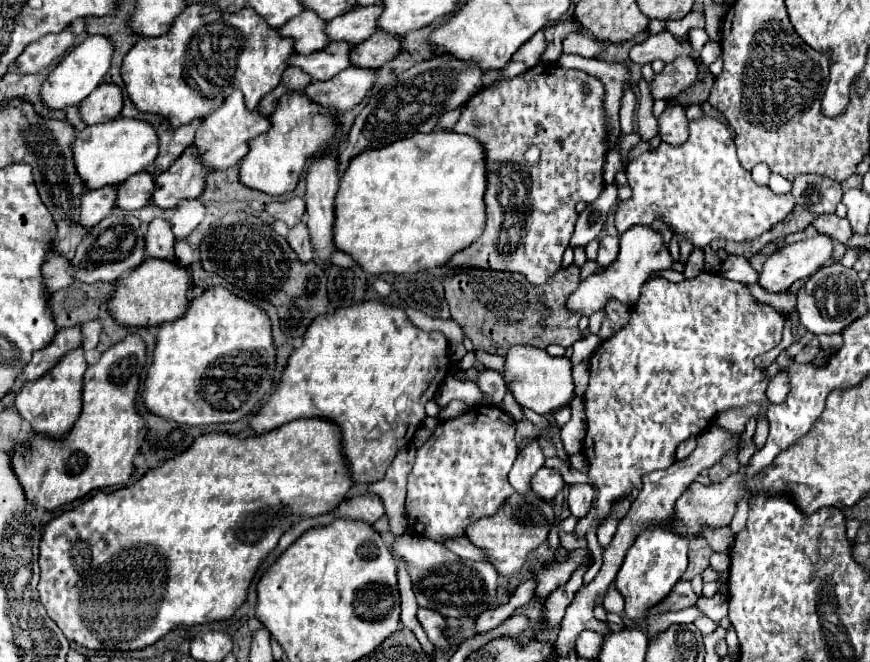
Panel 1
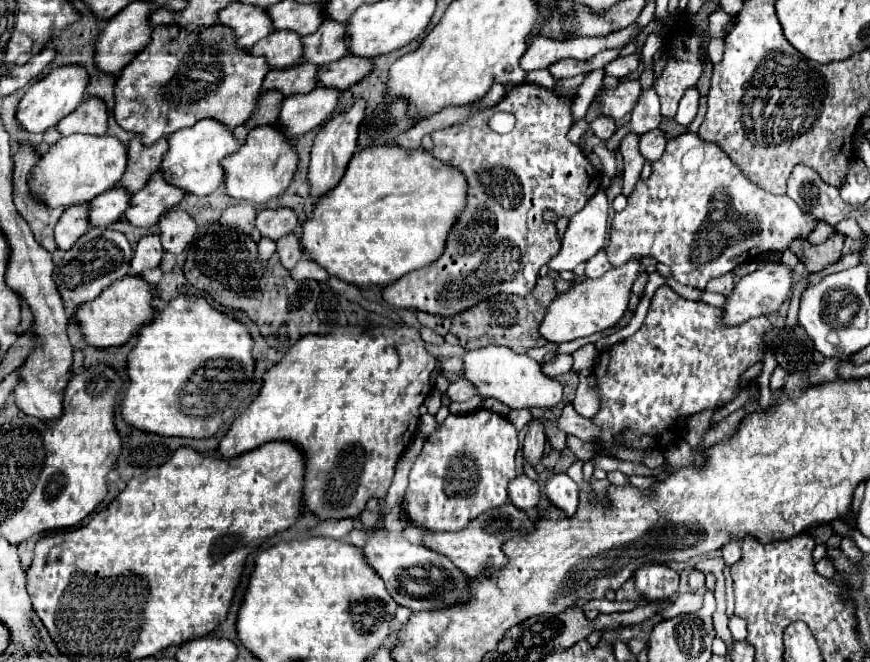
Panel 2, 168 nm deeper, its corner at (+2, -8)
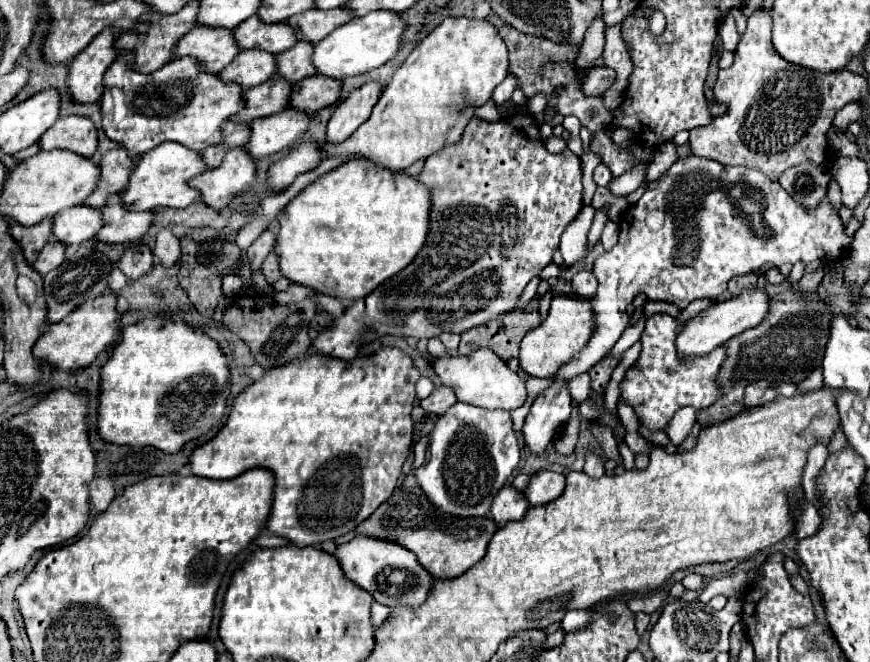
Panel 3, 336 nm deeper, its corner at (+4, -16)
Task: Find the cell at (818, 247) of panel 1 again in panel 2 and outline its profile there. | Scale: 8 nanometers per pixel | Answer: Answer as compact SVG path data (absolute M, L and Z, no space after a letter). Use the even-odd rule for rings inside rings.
M767 262L763 266L759 266L753 274L743 276L737 284L733 294L729 296L723 312L725 312L725 324L741 324L749 318L755 316L763 316L763 314L771 314L775 310L779 310L779 306L785 302L785 298L789 296L791 288L795 286L793 280L793 268L783 264L783 262Z

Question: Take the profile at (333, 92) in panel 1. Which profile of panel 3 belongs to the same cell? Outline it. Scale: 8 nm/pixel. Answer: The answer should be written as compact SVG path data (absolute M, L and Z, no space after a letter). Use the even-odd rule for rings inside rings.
M285 108L275 116L265 116L253 120L249 124L249 140L245 150L251 158L265 158L281 152L283 148L293 146L309 126L311 116L305 112L295 112L293 108Z

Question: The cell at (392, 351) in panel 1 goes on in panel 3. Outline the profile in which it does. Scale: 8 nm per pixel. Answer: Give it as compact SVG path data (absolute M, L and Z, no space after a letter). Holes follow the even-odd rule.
M383 348L377 354L369 356L369 358L355 358L351 362L345 360L335 360L329 356L321 356L321 354L311 354L305 360L295 360L295 364L287 364L287 368L275 368L275 370L267 370L263 374L261 380L253 382L251 386L247 386L233 402L233 408L227 416L227 422L223 424L223 428L215 434L215 438L211 438L209 442L205 442L203 446L195 448L189 456L189 468L195 476L201 478L215 478L215 480L229 480L229 478L237 478L239 474L251 470L251 468L265 468L271 470L275 476L275 488L273 488L273 502L271 502L271 516L267 520L267 530L275 536L287 538L291 544L295 546L317 546L325 540L333 540L341 534L347 534L351 530L355 530L357 524L361 524L367 516L371 516L371 512L375 512L375 508L379 504L383 504L395 490L395 486L399 484L401 478L401 466L405 462L405 454L409 450L409 446L413 444L413 420L411 420L411 410L413 410L413 402L415 402L415 382L421 378L419 370L413 366L413 360L401 352L399 348Z

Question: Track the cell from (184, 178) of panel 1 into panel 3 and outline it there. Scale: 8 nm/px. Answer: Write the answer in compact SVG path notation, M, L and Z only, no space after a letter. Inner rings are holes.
M111 194L107 204L101 208L103 228L97 232L95 240L103 244L119 244L119 242L137 242L149 230L155 212L127 212L123 204L119 204L119 194Z

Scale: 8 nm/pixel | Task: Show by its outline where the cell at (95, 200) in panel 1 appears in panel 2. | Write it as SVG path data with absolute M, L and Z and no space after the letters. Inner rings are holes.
M89 204L69 206L55 228L55 242L59 250L69 250L89 228Z

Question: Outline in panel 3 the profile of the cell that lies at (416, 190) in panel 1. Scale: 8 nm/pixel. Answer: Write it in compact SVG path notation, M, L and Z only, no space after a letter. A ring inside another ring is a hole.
M349 160L341 166L337 166L335 170L323 174L321 178L317 178L315 182L311 182L309 186L305 186L295 198L291 198L291 202L283 208L283 218L279 220L279 228L277 228L277 242L275 242L275 256L279 258L279 270L281 274L295 284L301 286L309 286L321 294L333 296L333 298L341 298L341 300L359 300L365 298L367 294L371 294L383 280L387 280L389 276L393 276L395 272L399 272L399 268L405 268L407 264L411 264L411 260L415 258L415 254L419 252L419 246L423 244L423 240L427 238L427 212L431 210L431 198L427 196L427 188L423 188L423 184L417 182L417 178L411 178L407 174L399 174L399 172L387 172L381 170L377 166L373 166L371 162L365 160Z

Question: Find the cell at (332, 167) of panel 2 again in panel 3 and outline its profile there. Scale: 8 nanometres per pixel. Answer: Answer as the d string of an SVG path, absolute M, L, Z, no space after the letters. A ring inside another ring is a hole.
M371 80L353 90L345 100L341 100L327 124L327 142L337 144L347 140L371 116L371 110L377 104L379 96L381 82Z

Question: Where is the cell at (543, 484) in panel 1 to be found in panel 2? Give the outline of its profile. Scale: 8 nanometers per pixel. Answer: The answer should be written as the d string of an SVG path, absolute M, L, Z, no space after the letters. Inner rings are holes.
M517 476L513 478L513 484L509 484L509 500L517 504L517 508L535 508L541 498L541 488L535 480L529 476Z

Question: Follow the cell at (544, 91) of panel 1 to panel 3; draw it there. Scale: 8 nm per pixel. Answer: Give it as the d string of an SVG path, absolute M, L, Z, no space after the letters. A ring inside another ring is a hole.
M517 114L515 122L519 122L519 130L505 120L485 122L475 116L455 148L447 148L447 152L439 152L439 156L429 156L425 160L419 182L431 192L431 222L419 256L415 256L407 268L379 284L375 292L349 304L345 314L335 318L331 326L311 342L317 354L355 360L361 346L383 334L411 336L417 340L433 338L441 332L463 334L465 330L485 326L489 320L515 308L531 278L539 276L541 270L553 262L561 232L583 208L579 158L569 150L549 154L539 136L539 126L527 118L527 114Z

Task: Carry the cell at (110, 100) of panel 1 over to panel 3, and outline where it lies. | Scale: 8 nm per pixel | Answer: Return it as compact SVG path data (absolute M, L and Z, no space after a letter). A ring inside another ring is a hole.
M67 116L59 118L41 138L41 150L71 150L79 156L93 158L97 148L97 130L93 122L85 116Z

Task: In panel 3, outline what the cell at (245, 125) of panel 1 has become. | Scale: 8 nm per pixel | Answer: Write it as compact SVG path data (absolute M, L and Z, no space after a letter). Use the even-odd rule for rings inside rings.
M163 142L159 144L159 148L153 148L153 152L141 156L141 160L129 176L127 188L121 192L121 202L127 210L133 212L157 208L187 208L193 200L199 198L199 194L193 188L189 188L187 180L199 176L203 170L205 166L199 152L191 152L189 148L183 148L175 142Z

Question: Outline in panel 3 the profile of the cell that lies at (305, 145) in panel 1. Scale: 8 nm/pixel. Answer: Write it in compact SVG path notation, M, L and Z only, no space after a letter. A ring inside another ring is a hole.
M235 148L225 154L223 162L189 180L201 196L201 202L213 210L223 210L233 198L245 192L245 186L255 184L255 160L245 148Z

